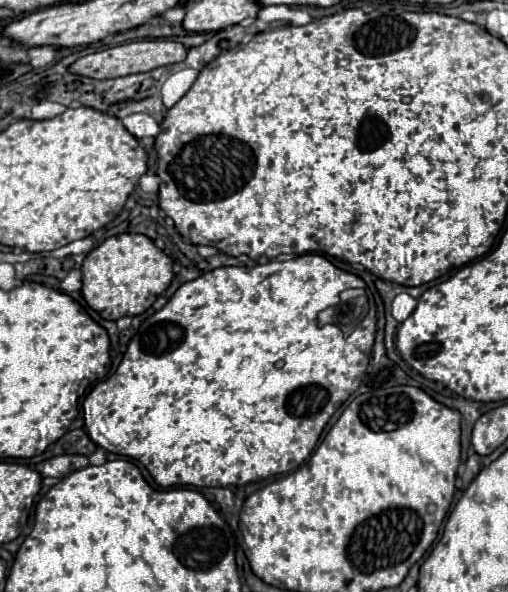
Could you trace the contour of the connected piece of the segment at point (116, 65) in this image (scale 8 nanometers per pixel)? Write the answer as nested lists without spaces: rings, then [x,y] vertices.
[[[136,40],[136,42],[128,42],[128,44],[120,44],[120,46],[112,46],[112,48],[104,48],[94,54],[88,54],[88,56],[76,60],[70,66],[70,72],[88,76],[88,78],[96,78],[96,80],[106,80],[106,78],[118,78],[118,76],[128,76],[128,74],[150,72],[150,70],[166,66],[166,64],[182,62],[186,58],[186,54],[188,54],[188,48],[174,40]]]

